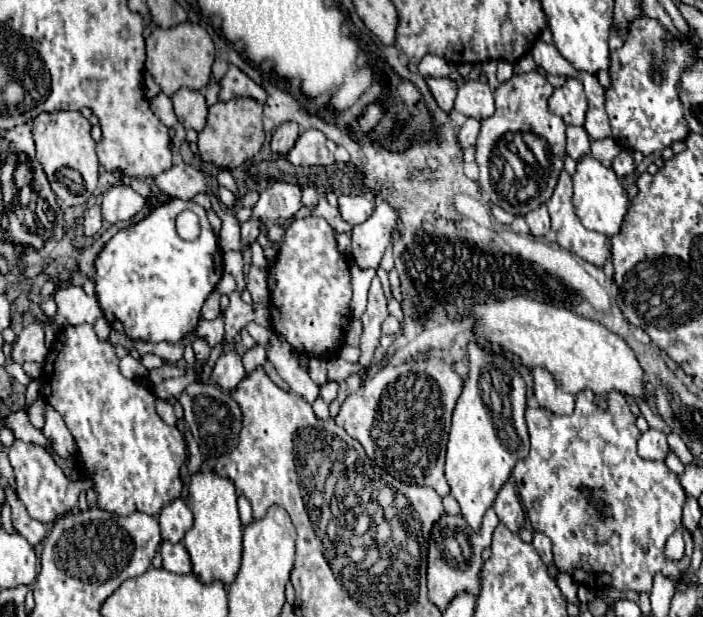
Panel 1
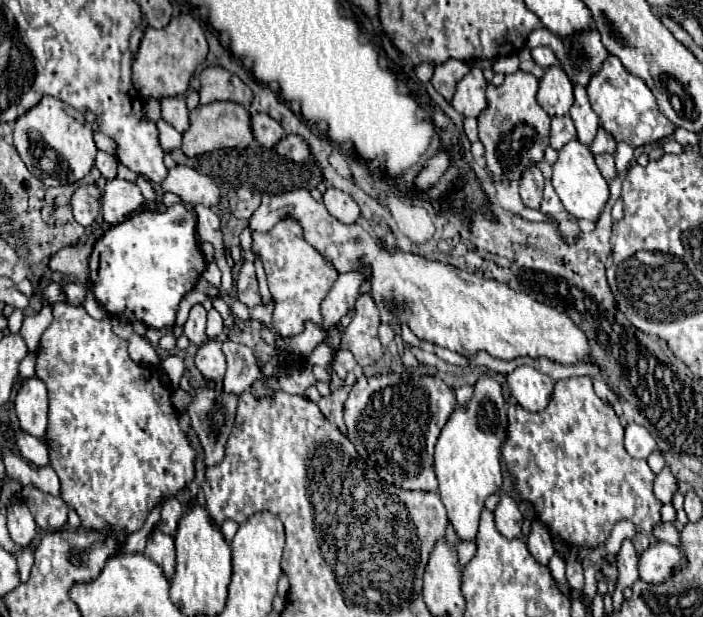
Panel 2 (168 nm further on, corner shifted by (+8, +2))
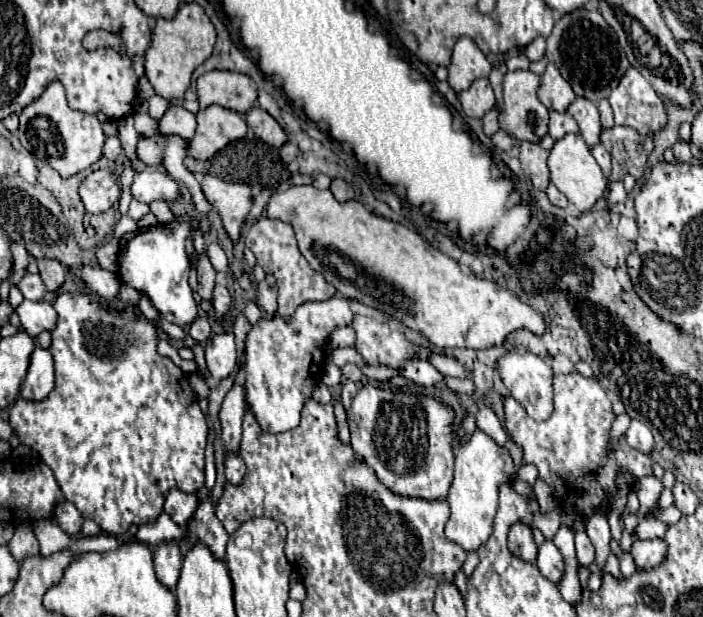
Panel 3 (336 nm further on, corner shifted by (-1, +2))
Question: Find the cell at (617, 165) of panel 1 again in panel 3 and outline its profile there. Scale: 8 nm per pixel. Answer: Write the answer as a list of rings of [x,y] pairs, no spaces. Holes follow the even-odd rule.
[[[596,144],[596,146],[590,148],[590,152],[592,152],[592,156],[596,158],[598,166],[602,168],[604,176],[608,176],[608,174],[610,174],[610,154],[608,154],[608,150],[606,150],[602,144]]]

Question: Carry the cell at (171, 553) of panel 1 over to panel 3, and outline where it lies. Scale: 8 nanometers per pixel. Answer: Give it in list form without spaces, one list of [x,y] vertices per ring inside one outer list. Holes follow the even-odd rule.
[[[164,542],[154,552],[154,570],[158,582],[162,582],[166,588],[174,590],[178,576],[182,568],[182,556],[176,542]]]

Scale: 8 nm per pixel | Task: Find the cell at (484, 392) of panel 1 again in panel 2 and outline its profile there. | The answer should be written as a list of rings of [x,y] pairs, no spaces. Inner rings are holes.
[[[481,374],[473,386],[469,404],[455,408],[435,446],[439,496],[447,508],[449,522],[461,540],[475,540],[483,502],[501,488],[503,442],[507,442],[507,400],[497,380],[489,374]]]

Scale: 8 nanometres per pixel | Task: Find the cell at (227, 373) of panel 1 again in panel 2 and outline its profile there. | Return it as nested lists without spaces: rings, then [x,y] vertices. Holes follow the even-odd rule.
[[[207,342],[207,344],[199,346],[197,356],[195,356],[195,364],[197,364],[199,372],[203,374],[203,378],[223,380],[225,356],[223,356],[223,352],[219,348],[219,342]]]

